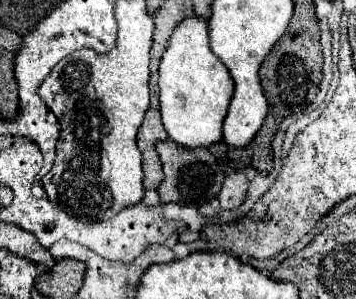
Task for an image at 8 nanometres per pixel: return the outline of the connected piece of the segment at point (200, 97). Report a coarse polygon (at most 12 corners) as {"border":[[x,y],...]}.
{"border":[[185,17],[159,63],[169,139],[221,139],[233,95],[207,21]]}

